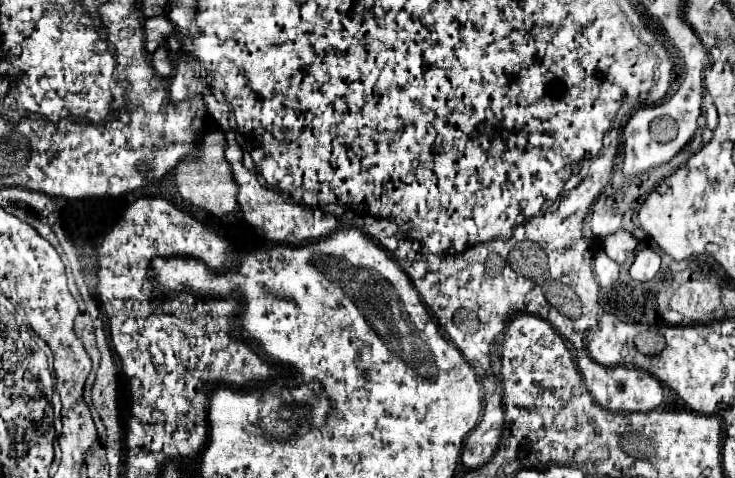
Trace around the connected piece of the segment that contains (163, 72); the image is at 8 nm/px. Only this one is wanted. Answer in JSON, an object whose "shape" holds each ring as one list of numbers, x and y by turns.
{"shape":[[159,48,155,54,153,54,153,68,157,70,159,76,169,76,171,70,173,70,173,62,169,58,169,52,167,48]]}

